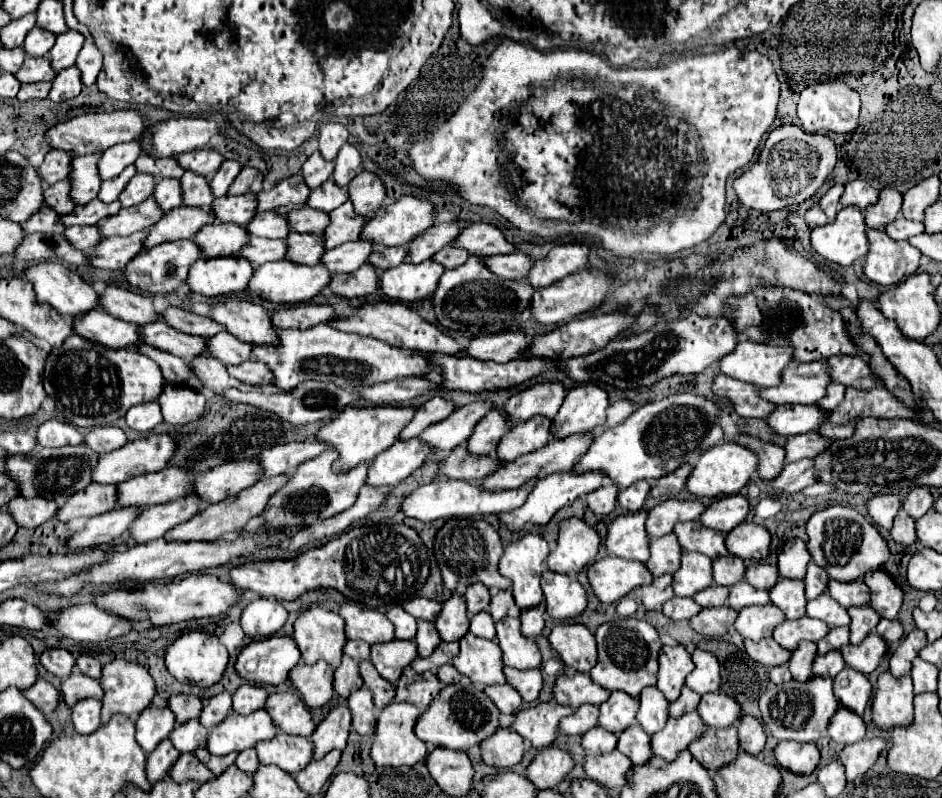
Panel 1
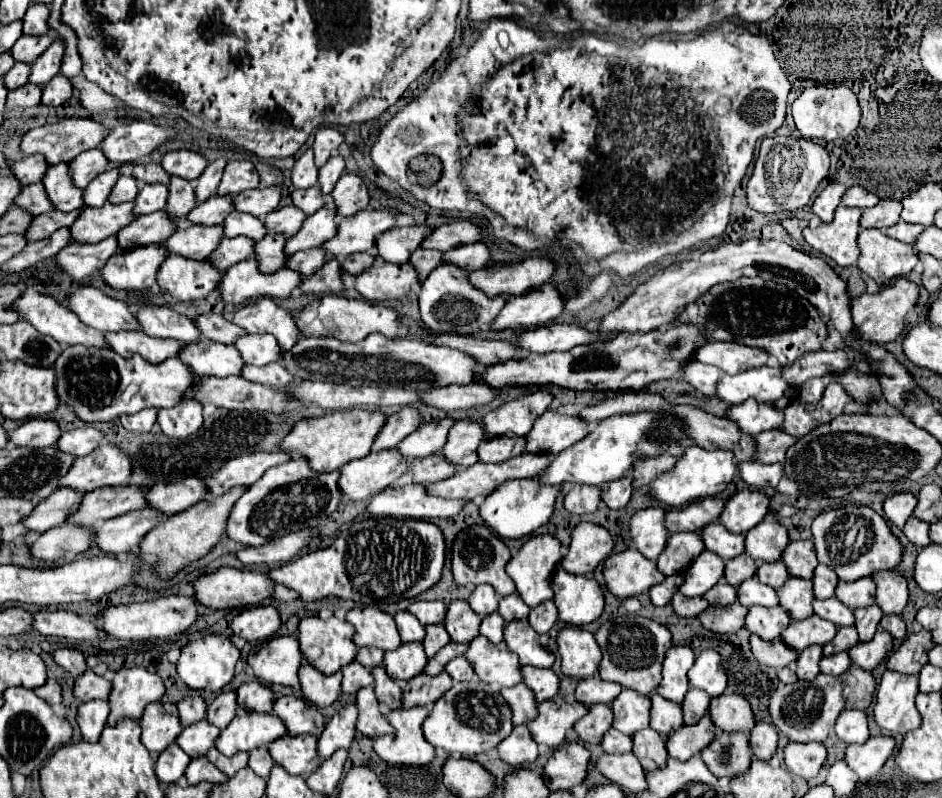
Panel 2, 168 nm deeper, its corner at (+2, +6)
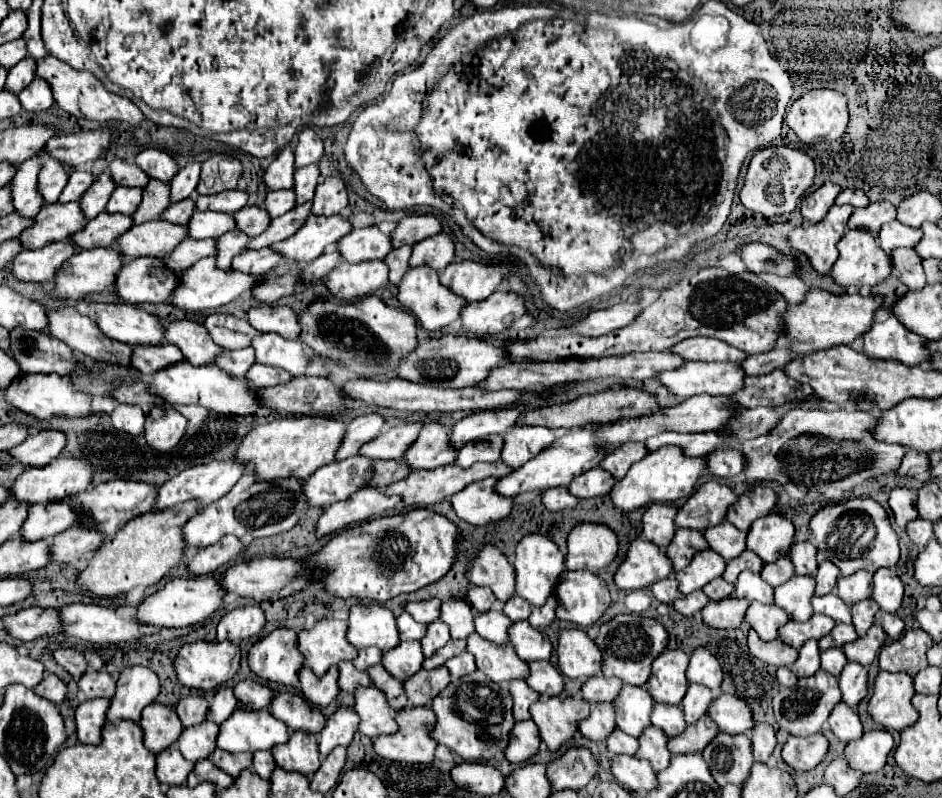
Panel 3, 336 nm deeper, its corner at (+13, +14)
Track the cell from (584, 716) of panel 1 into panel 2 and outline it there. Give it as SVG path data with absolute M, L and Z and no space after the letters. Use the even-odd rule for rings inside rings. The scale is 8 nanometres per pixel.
M595 704L589 708L589 714L585 714L581 720L575 722L573 730L579 734L579 738L583 742L597 744L597 742L601 742L603 734L611 728L611 722L613 722L611 714L613 714L611 706Z

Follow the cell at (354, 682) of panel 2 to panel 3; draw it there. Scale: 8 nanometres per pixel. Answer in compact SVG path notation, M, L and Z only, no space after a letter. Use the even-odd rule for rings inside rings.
M340 662L338 668L340 668L340 680L338 680L340 690L354 694L358 686L370 686L370 676L366 672L356 670L352 662Z

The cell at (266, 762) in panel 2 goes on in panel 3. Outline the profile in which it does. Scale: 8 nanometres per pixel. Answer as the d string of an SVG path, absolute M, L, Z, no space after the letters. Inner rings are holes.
M256 752L252 766L254 766L254 772L258 772L262 778L270 780L270 774L274 772L276 762L274 762L274 758L272 758L270 752Z

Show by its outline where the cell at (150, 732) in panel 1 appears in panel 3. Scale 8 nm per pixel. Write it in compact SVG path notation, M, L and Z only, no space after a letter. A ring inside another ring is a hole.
M158 702L146 706L140 726L144 728L144 746L154 754L160 754L168 746L172 746L182 734L180 718L174 708L162 706Z

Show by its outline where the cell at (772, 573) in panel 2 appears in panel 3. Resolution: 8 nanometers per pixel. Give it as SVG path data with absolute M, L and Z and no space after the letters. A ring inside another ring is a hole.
M780 558L780 560L772 562L772 564L766 564L760 576L770 586L780 586L780 584L788 582L794 576L794 564L790 562L790 558Z

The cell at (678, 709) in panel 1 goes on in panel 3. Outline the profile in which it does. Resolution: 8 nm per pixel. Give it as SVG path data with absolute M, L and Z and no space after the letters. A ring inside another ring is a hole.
M690 684L686 696L684 696L682 704L680 704L684 708L686 722L688 724L698 722L698 718L702 718L706 714L712 700L714 700L714 692L710 688L700 686L700 684Z

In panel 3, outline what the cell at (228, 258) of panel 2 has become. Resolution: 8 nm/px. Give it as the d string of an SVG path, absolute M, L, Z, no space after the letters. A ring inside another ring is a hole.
M186 238L186 242L180 242L174 248L174 254L170 254L170 258L164 258L164 266L168 266L168 270L174 272L182 272L186 268L190 268L194 262L198 262L200 258L206 256L214 256L216 254L216 240L190 240Z

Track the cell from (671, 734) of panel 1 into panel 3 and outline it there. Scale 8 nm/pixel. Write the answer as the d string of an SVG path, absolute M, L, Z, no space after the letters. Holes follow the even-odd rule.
M706 714L696 724L686 726L684 734L670 738L668 748L672 754L702 752L712 742L712 738L716 738L716 734L718 734L718 726L714 726L714 720Z

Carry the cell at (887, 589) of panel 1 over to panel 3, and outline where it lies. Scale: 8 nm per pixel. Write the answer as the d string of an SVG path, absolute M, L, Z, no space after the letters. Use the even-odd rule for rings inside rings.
M880 568L874 572L874 594L872 598L884 612L896 612L902 604L904 586L894 568Z

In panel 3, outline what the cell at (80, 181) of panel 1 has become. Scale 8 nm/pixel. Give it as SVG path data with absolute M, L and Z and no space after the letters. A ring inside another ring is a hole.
M34 156L20 164L18 172L10 182L14 212L24 218L34 218L42 208L42 196L38 192L38 170L42 166L42 158Z

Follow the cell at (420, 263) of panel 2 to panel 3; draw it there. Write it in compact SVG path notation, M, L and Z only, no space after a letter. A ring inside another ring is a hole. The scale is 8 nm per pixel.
M402 246L402 248L390 250L390 254L384 258L384 262L388 266L388 282L390 284L396 286L402 280L402 274L408 268L410 254L412 254L412 248L410 246Z

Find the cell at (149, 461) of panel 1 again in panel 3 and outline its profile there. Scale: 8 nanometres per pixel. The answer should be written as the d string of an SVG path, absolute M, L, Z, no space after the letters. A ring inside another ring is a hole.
M58 456L54 462L50 462L44 468L32 468L24 470L16 482L10 486L10 494L14 494L16 500L26 504L46 504L46 502L58 502L64 498L72 498L78 492L86 490L92 480L92 466L86 458L72 458L72 456Z

